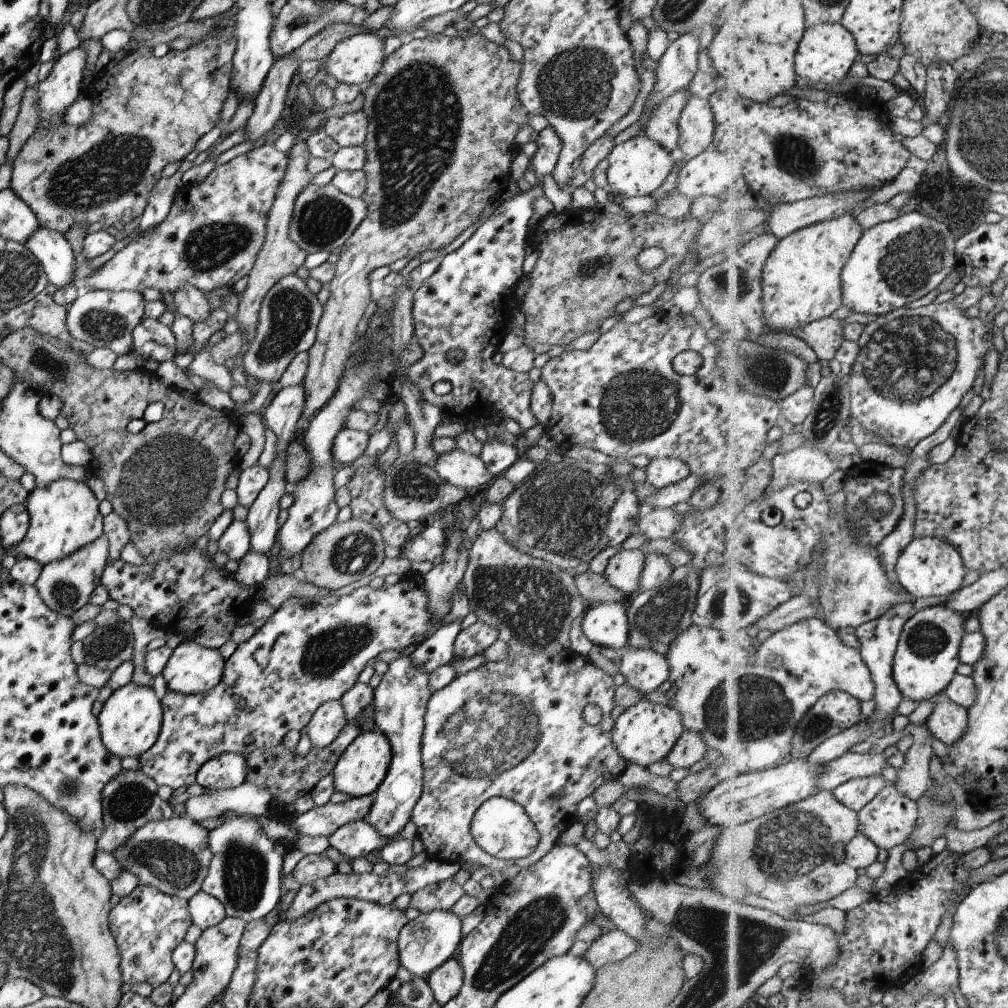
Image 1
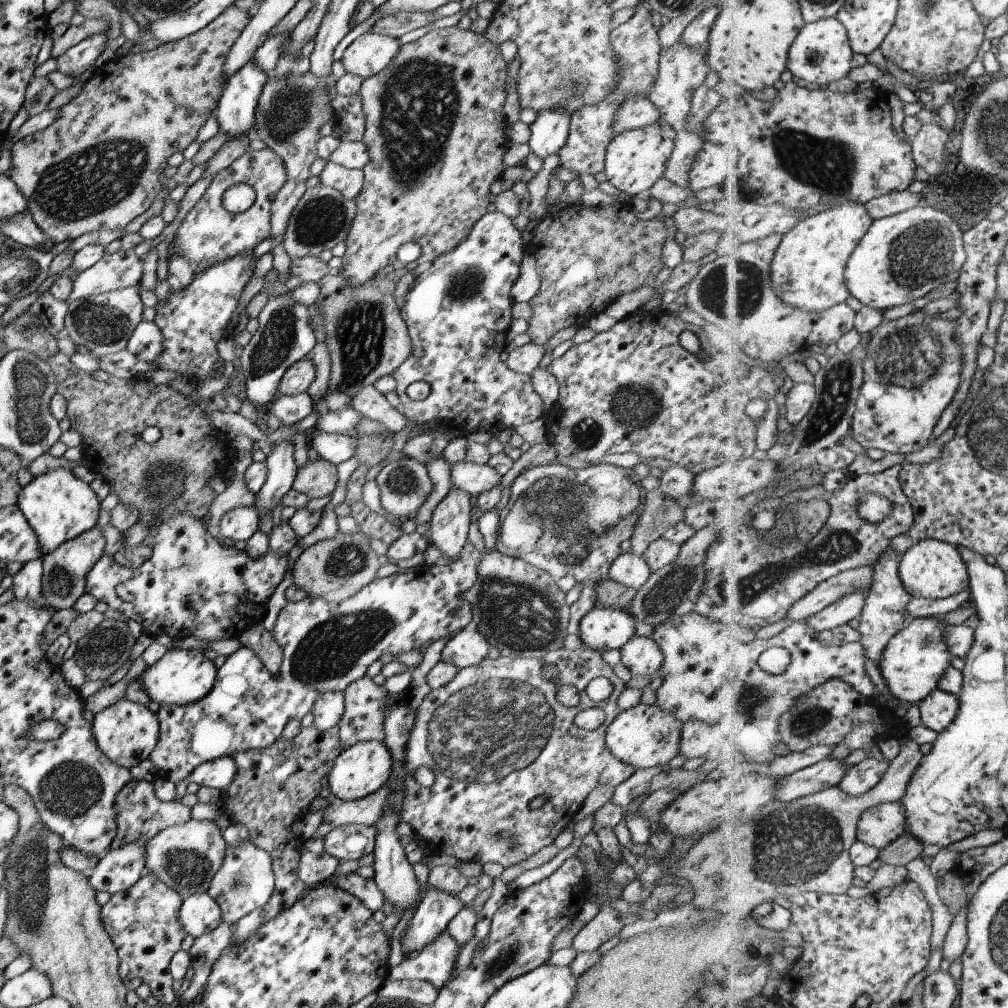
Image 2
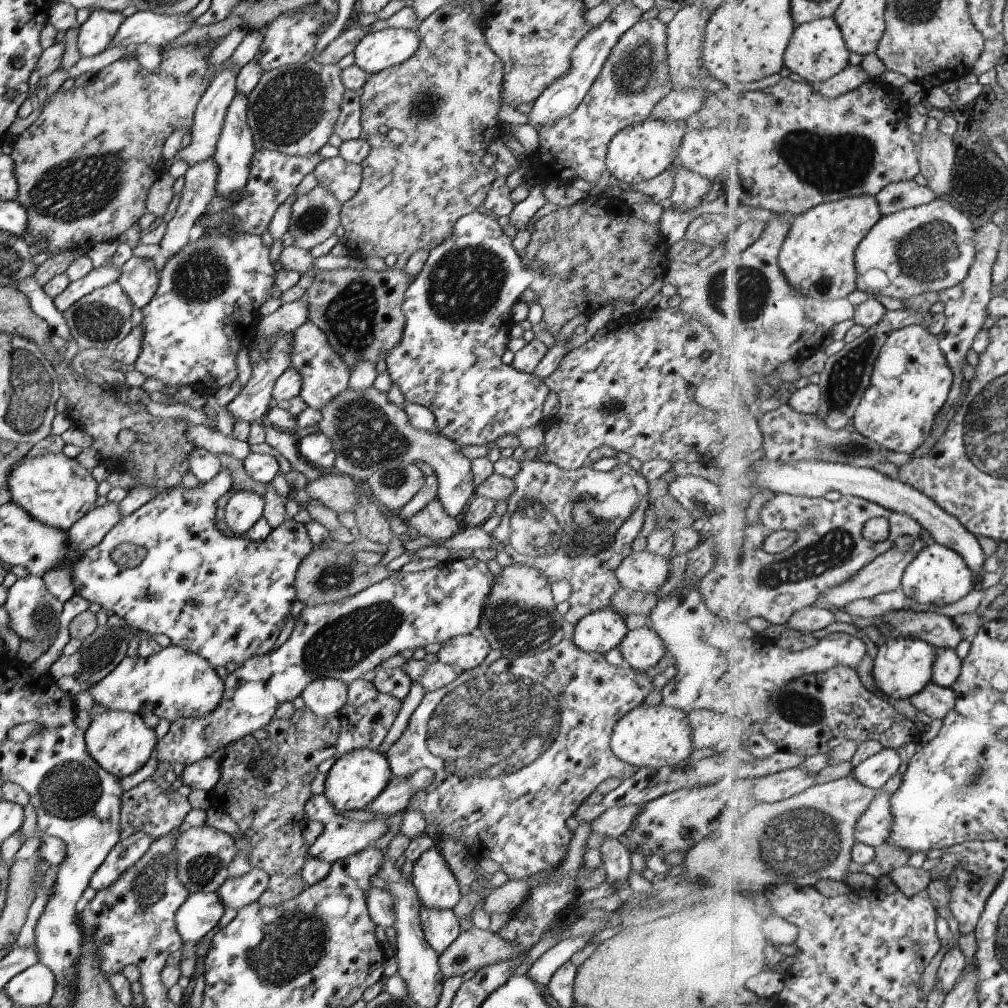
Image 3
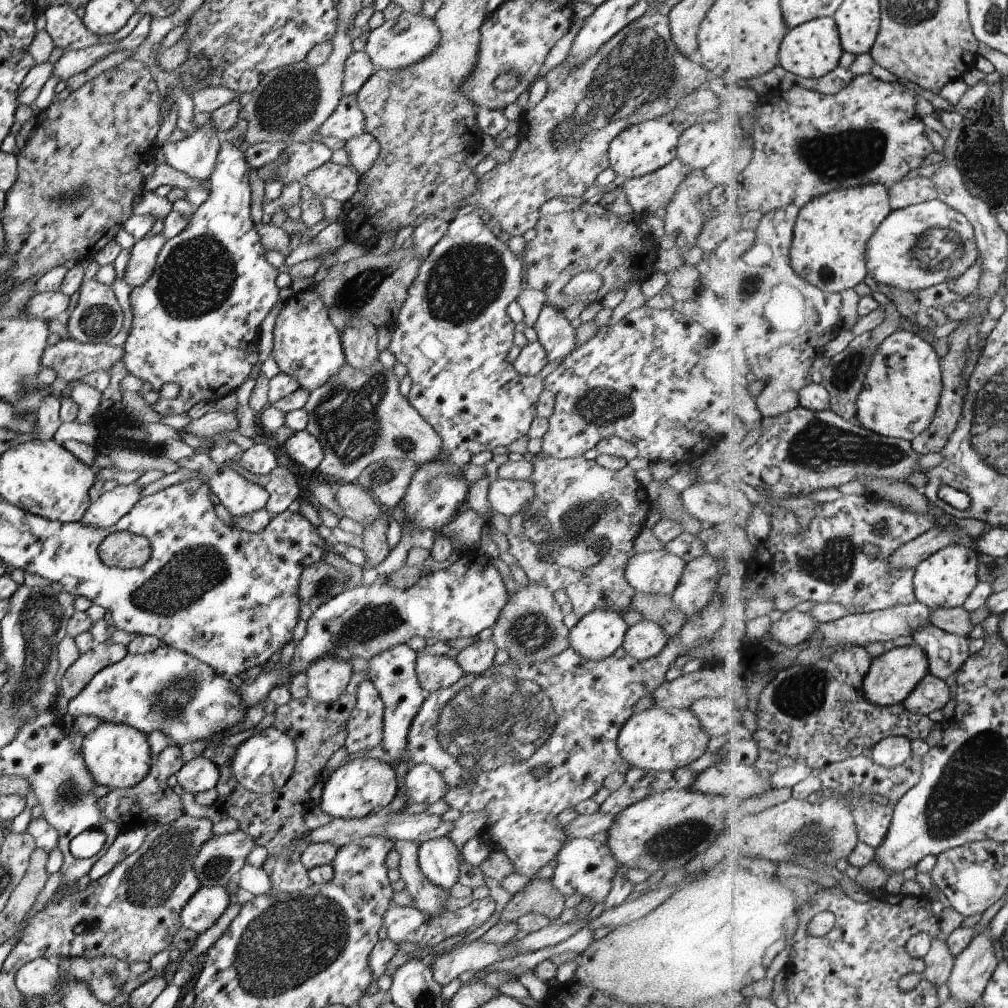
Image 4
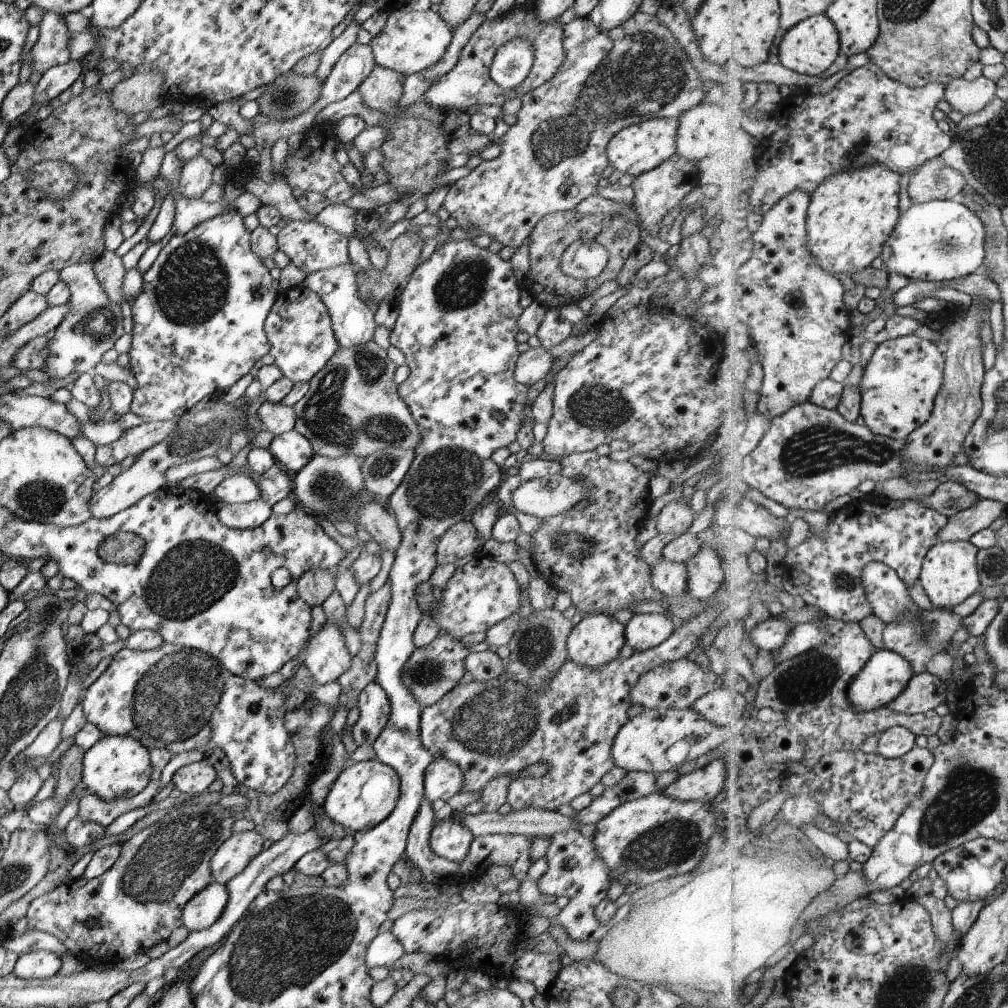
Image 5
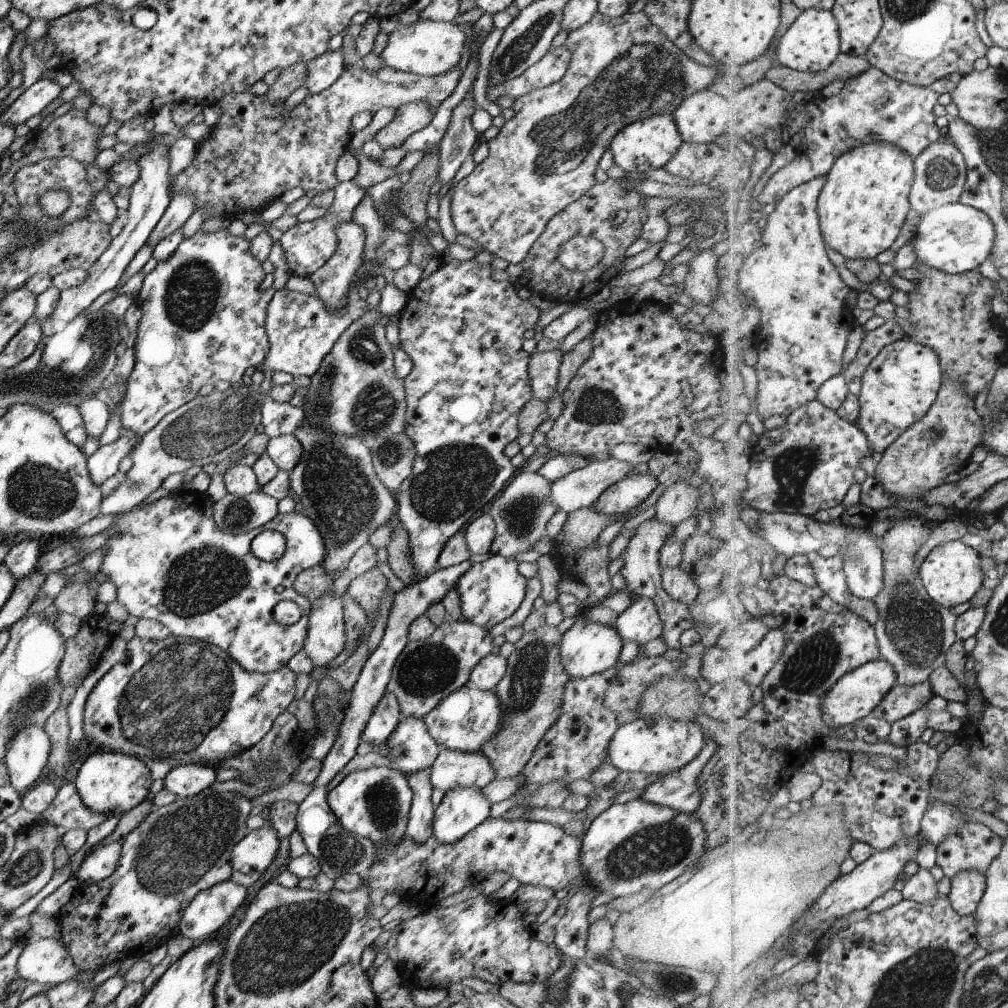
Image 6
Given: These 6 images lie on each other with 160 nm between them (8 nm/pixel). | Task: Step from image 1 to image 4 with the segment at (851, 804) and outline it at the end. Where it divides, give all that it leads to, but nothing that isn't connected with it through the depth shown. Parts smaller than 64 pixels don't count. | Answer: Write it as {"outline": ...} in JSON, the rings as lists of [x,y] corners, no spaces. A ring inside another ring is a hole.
{"outline":[[[905,735],[885,737],[872,748],[871,758],[882,767],[895,768],[901,766],[913,754],[911,739]]]}

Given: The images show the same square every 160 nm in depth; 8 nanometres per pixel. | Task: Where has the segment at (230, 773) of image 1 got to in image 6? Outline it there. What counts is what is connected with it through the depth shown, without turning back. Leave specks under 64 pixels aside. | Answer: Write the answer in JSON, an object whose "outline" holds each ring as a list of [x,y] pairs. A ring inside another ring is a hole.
{"outline":[[[185,764],[172,766],[163,778],[163,788],[177,798],[193,797],[209,789],[216,780],[216,771],[210,765]]]}

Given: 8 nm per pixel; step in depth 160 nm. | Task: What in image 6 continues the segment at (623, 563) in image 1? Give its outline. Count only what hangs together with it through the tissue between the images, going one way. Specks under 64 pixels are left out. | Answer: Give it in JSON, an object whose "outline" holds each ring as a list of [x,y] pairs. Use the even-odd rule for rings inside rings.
{"outline":[[[680,567],[661,568],[660,584],[670,598],[685,606],[693,602],[700,587],[696,579],[683,572]]]}

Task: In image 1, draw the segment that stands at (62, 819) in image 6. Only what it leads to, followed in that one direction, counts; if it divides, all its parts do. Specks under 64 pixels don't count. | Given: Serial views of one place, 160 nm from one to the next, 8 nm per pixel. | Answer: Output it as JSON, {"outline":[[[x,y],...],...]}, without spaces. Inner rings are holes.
{"outline":[[[141,769],[122,771],[114,776],[101,791],[102,830],[96,837],[96,848],[106,853],[113,853],[138,828],[151,821],[170,819],[176,814],[169,807],[168,801],[163,801],[155,793],[157,785],[151,778],[143,774]]]}

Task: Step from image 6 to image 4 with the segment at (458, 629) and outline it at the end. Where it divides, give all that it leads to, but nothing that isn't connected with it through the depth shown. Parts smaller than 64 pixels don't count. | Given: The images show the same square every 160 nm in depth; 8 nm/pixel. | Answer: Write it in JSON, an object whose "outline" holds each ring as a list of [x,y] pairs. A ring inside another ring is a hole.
{"outline":[[[419,654],[414,660],[414,671],[425,694],[447,688],[464,675],[455,659],[433,654]]]}

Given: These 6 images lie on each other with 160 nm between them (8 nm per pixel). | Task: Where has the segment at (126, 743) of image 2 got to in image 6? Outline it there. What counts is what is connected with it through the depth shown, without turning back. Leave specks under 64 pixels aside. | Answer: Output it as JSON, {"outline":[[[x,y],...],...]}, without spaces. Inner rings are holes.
{"outline":[[[99,749],[81,764],[72,784],[87,810],[112,817],[128,812],[140,804],[149,793],[152,779],[149,768],[138,757]]]}

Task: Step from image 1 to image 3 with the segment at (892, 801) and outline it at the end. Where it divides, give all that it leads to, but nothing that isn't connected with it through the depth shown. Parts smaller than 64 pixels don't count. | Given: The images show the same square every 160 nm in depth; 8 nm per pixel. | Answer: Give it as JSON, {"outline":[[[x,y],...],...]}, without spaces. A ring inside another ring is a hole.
{"outline":[[[881,789],[874,802],[859,817],[855,836],[859,843],[877,848],[888,842],[894,823],[892,796],[894,793]]]}

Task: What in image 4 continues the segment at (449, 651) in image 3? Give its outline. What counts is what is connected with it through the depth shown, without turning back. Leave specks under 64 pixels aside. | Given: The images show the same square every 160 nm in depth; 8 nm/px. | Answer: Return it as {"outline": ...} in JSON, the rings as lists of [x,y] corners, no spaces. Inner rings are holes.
{"outline":[[[485,639],[460,650],[454,659],[465,675],[479,676],[491,668],[496,649],[490,639]]]}

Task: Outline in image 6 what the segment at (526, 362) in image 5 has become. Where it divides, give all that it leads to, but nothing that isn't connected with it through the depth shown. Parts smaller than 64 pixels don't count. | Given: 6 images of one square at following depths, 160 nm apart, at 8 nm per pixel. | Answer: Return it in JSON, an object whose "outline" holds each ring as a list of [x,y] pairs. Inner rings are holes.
{"outline":[[[559,349],[551,352],[533,352],[527,362],[527,380],[532,398],[547,402],[555,394],[558,367],[562,362]]]}

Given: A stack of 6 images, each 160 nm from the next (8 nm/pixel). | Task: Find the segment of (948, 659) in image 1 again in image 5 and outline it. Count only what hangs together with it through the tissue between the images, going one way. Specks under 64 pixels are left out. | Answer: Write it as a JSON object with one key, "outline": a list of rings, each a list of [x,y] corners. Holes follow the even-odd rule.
{"outline":[[[878,649],[850,684],[848,699],[853,708],[861,713],[868,713],[888,706],[908,687],[912,676],[915,675],[912,668],[912,664],[899,653]]]}

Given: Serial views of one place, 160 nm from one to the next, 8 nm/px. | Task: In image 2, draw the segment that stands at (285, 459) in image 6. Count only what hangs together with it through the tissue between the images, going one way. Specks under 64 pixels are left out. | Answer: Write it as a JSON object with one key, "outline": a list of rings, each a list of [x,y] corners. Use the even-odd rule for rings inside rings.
{"outline":[[[316,433],[307,445],[319,459],[338,465],[351,458],[356,444],[352,434]]]}

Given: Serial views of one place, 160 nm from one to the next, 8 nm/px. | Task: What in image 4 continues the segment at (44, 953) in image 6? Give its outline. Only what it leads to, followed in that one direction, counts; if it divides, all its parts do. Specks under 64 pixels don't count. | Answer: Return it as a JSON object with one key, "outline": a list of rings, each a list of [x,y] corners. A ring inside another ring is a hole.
{"outline":[[[39,957],[26,962],[14,972],[14,983],[23,998],[43,997],[53,992],[61,974],[57,962]]]}

